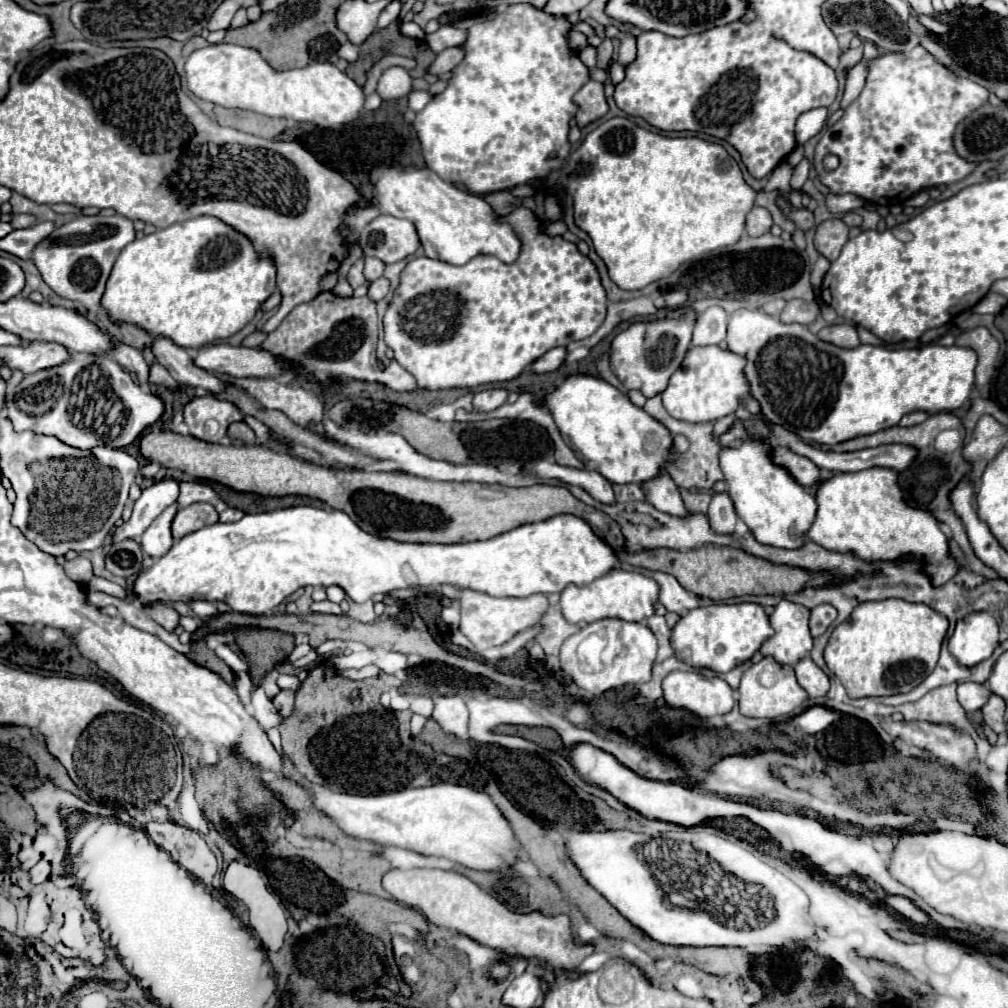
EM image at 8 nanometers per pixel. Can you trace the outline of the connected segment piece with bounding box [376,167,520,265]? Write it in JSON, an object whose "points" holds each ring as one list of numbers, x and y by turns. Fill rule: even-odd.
{"points":[[388,167,376,183,376,197,382,213,414,223,424,251,432,259,464,265,476,255,494,255,504,263,514,263,520,253,520,239,508,223,500,223,492,207,478,195,442,181,428,167]]}

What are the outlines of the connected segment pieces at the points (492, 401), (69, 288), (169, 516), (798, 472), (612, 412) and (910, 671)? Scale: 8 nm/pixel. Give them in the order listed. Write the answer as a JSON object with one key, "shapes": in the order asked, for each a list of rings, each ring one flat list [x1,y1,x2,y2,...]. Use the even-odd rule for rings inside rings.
{"shapes":[[[484,389,484,391,474,393,472,405,474,405,474,411,488,413,488,411,494,411,496,407,504,405,506,397,508,397,506,389]],[[78,215,76,219,56,227,46,241,40,241,34,247,30,261,40,271,44,283,60,297,78,301,88,313,96,313,102,309,100,299,106,289,106,281,114,267,118,253,136,239,136,231,130,219,122,215,114,217,86,217]],[[178,503,170,505,158,519,152,521,152,525,142,533,140,537,140,545,142,549,150,555,150,557,162,557,164,553,168,553,168,549,172,547,174,539,172,539,172,533,170,533,170,523,174,519,178,511]],[[774,447,772,449,772,459,778,463,778,465,782,465,782,467,786,467,790,473,792,473,792,477,798,481,798,483,802,483,804,487,810,487,810,485,816,485,816,483,820,483,822,479,826,479,826,477,830,477,832,473,822,473,810,459,806,459,806,457,802,457,802,455,796,455,796,453,792,453,790,449,786,449,786,447]],[[566,377,544,397,544,405,576,457,610,483,644,483,656,477,666,461,674,459,670,453,670,431,654,421,644,409,632,405,628,395,600,377]],[[898,599,868,601,858,605,850,619,832,631,824,659,852,699,908,693,934,671,946,631,946,617,928,605]]]}

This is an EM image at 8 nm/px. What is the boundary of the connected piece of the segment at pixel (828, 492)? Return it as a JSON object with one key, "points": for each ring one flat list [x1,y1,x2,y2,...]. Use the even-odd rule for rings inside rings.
{"points":[[870,467,856,473,838,473,816,487,816,519,806,539,830,551,852,551,866,561,892,561,904,553,926,559,926,573,934,585,944,585,958,571,950,555,948,539,932,513,910,507,898,485,898,475,886,467]]}

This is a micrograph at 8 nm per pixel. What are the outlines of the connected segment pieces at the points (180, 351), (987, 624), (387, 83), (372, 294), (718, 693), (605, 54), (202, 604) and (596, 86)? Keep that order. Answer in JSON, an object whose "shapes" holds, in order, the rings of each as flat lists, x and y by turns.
{"shapes":[[[154,337,152,353,156,361,170,371,170,375,188,387,200,387,204,391,210,391,212,395,218,395,226,389,226,383,220,381,216,375,206,373,204,369,198,369,192,361,192,355,188,349,174,345,168,337]],[[978,611,978,613,970,613,964,619,960,619,956,623,954,635,948,639,948,651,956,657,956,661,964,667,976,667,978,663,986,661,992,651,998,645,998,623,994,621,994,617,986,611]],[[390,67,388,71,382,73,378,81,378,95,388,101,388,99,400,99,406,97,412,89,412,79,406,69,402,67]],[[380,277,368,285,368,297,374,303,378,303,386,293,388,293,388,281,384,277]],[[672,671,662,689,670,707,688,709,698,717,724,715,734,707,734,693,720,677,706,679,694,671]],[[604,39,602,45,598,47,598,67,604,69,604,71,608,71,610,63,612,63,612,41]],[[190,601,188,605,194,611,194,615,200,617,200,619,204,619,204,621,208,621,212,615,218,615,216,605,210,603,210,601]],[[588,81,576,95,574,101,578,105,576,123,578,127,586,127,588,123,604,117,608,113,608,103,604,97,604,85,598,81]]]}

